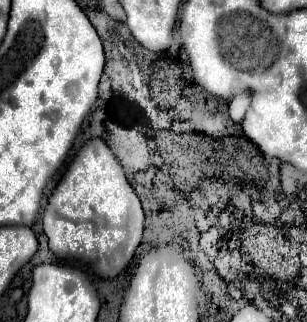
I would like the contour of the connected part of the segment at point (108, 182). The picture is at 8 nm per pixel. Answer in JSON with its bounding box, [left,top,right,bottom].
[43,138,143,278]

